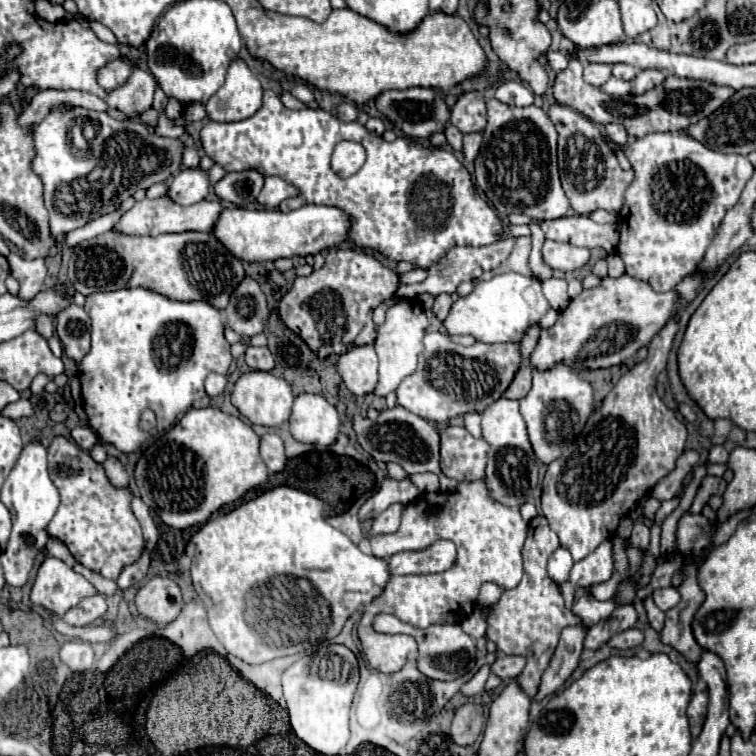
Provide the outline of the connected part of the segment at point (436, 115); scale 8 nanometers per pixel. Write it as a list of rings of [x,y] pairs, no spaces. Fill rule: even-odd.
[[[404,89],[404,91],[386,91],[380,93],[376,99],[376,109],[386,115],[404,135],[416,137],[416,139],[428,139],[436,131],[444,131],[448,119],[450,119],[450,109],[444,103],[442,95],[434,89]]]

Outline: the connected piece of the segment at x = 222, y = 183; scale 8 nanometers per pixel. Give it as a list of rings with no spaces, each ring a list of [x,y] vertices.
[[[242,171],[242,173],[226,173],[216,185],[214,193],[222,201],[230,201],[238,207],[250,207],[256,203],[256,197],[264,185],[264,177],[256,171]]]

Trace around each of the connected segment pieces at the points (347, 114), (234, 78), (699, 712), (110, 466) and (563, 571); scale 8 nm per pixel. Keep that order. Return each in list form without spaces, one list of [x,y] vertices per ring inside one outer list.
[[[352,103],[338,105],[336,107],[336,113],[338,113],[338,119],[340,121],[356,121],[356,115],[358,115],[358,111],[356,111],[356,107]]]
[[[242,59],[230,63],[226,83],[206,103],[212,121],[242,121],[252,117],[262,105],[262,85]]]
[[[696,693],[688,705],[688,719],[690,719],[690,735],[692,739],[698,737],[698,733],[702,731],[704,719],[706,719],[706,711],[708,711],[708,693]]]
[[[106,457],[106,461],[104,461],[104,469],[106,469],[106,475],[108,475],[108,479],[116,485],[116,487],[126,487],[128,483],[130,483],[130,475],[128,475],[128,471],[124,469],[124,465],[116,459],[116,457]]]
[[[556,549],[550,559],[548,559],[548,575],[560,585],[568,579],[568,573],[572,569],[574,561],[572,561],[572,555],[566,551],[566,549]]]

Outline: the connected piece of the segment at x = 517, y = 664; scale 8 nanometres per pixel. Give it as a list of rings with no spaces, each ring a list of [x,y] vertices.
[[[506,655],[506,657],[498,657],[492,663],[492,673],[496,673],[500,679],[512,679],[518,677],[518,673],[522,673],[524,665],[526,665],[526,657]]]

